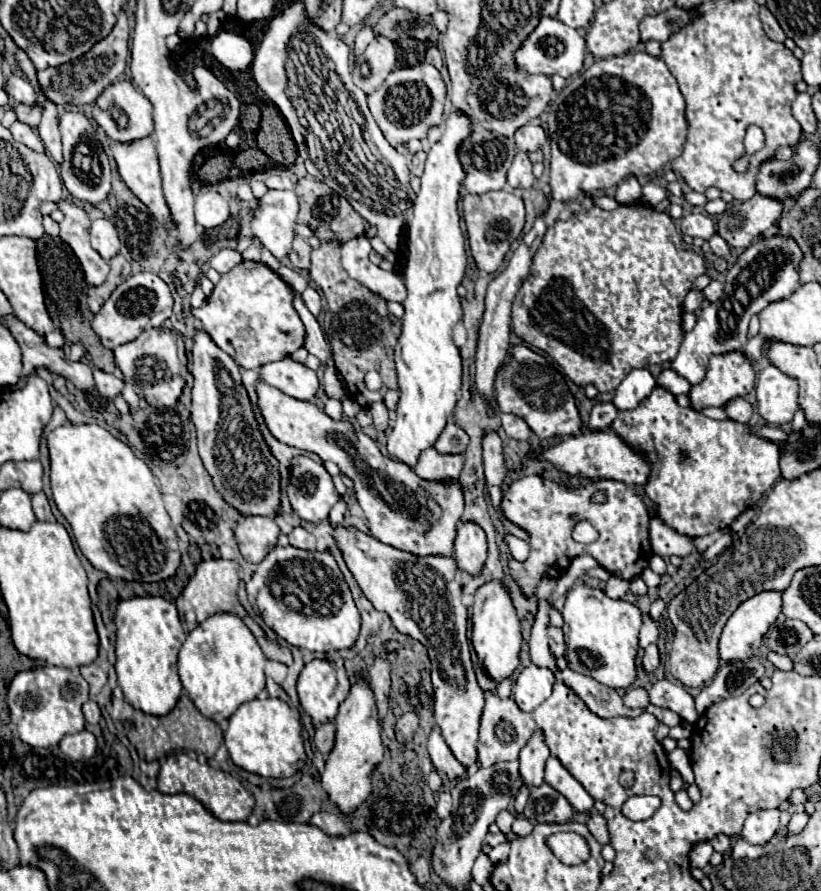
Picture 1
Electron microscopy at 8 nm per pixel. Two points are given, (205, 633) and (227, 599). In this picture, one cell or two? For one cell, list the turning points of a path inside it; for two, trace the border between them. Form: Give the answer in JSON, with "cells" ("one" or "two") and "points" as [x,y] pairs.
{"cells":"two","points":[[187,634],[196,629],[201,623],[204,623],[211,615],[232,613],[237,615],[239,619],[242,619],[243,623],[247,625],[268,660]]}

